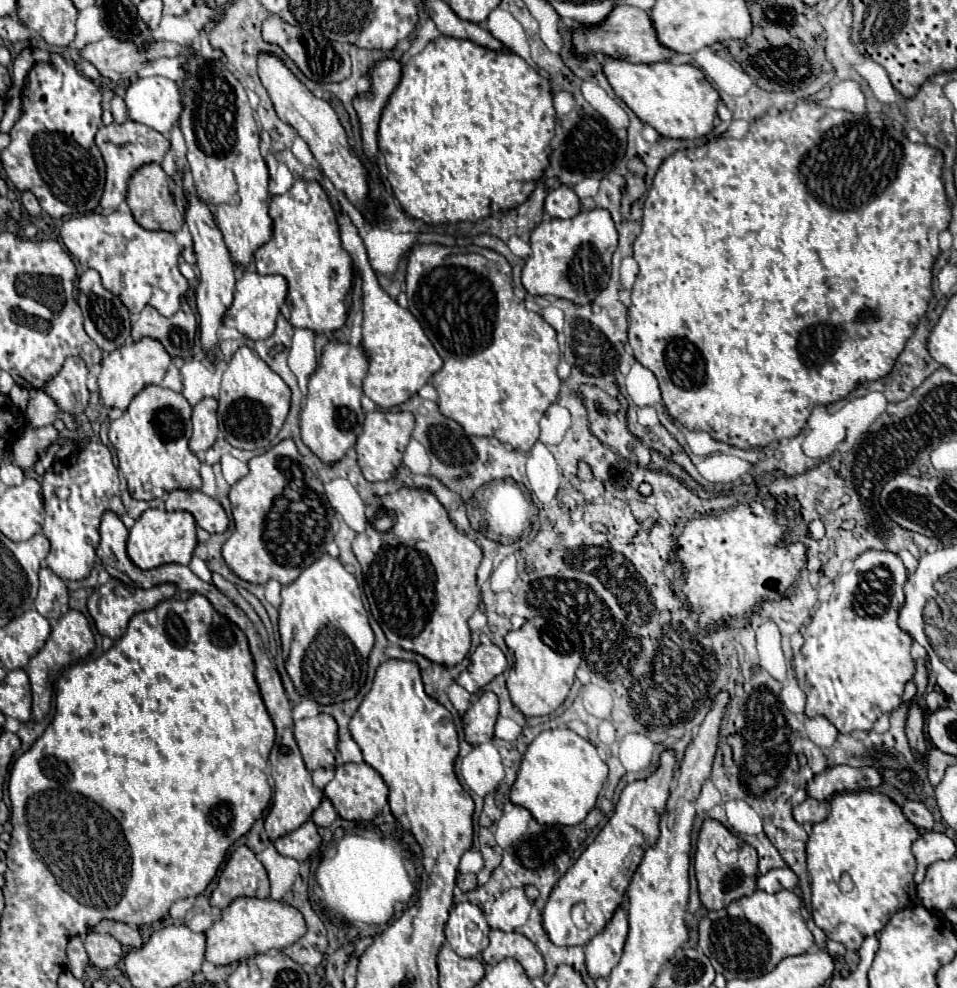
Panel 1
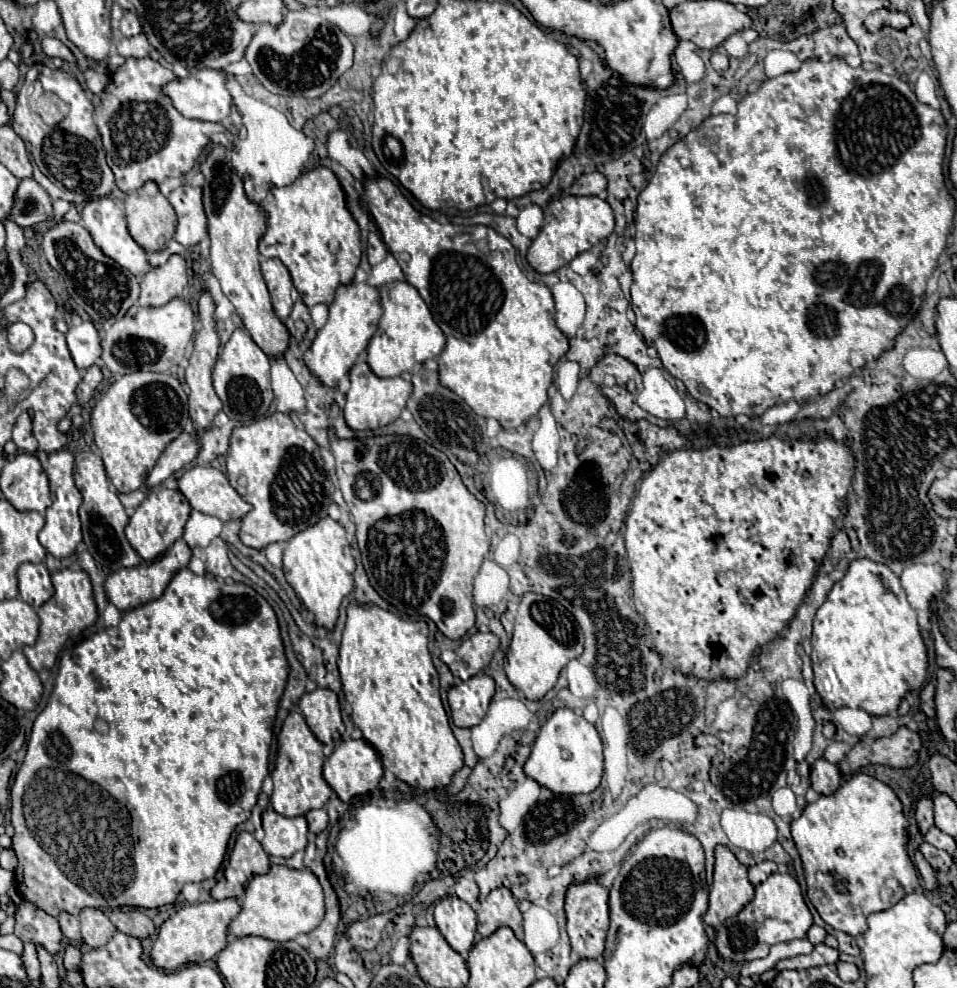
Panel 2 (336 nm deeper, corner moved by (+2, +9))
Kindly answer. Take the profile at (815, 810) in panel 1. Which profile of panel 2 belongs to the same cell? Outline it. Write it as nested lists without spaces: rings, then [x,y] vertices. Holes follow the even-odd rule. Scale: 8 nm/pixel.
[[[819,758],[813,764],[811,786],[819,794],[833,794],[839,788],[841,780],[843,780],[843,776],[839,774],[839,766],[837,764],[831,764],[829,760],[823,760],[823,758]]]

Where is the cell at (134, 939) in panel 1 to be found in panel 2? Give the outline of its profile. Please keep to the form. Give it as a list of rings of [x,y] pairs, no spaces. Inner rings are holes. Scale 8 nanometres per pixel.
[[[115,908],[109,912],[109,920],[117,926],[117,930],[139,940],[149,938],[155,932],[153,920],[137,908]]]

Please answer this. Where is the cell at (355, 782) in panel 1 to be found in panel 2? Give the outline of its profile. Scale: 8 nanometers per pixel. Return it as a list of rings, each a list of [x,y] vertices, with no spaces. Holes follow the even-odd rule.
[[[363,738],[361,740],[345,740],[325,760],[323,778],[327,780],[327,784],[337,792],[337,796],[343,802],[349,802],[353,796],[371,792],[379,786],[379,780],[383,778],[383,764],[381,764],[377,750],[367,740],[363,740]]]

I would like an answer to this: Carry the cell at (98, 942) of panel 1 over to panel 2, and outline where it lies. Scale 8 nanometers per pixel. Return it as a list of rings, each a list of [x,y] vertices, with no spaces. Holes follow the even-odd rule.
[[[83,908],[79,914],[79,922],[81,922],[83,942],[89,948],[99,948],[107,944],[117,930],[99,908]]]

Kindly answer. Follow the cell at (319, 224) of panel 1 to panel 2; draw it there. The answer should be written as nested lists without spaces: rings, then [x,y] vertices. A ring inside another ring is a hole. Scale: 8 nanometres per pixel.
[[[313,168],[301,174],[293,184],[283,188],[271,188],[267,198],[261,202],[261,208],[267,216],[267,228],[263,238],[259,240],[259,252],[265,258],[279,258],[289,270],[293,284],[307,306],[315,304],[331,304],[335,290],[339,284],[349,284],[355,276],[361,258],[361,234],[355,218],[347,210],[345,192],[337,180],[337,176],[325,168]]]

